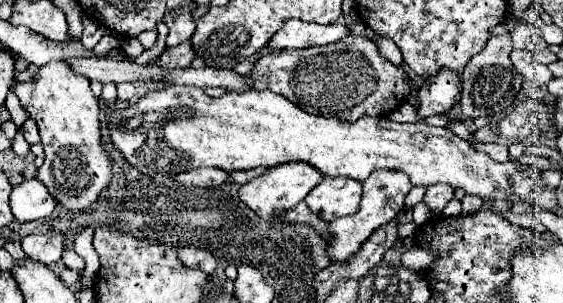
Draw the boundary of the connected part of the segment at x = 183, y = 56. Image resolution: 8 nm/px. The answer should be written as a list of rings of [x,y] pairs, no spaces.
[[[183,42],[177,48],[168,48],[161,56],[159,66],[167,68],[167,70],[175,70],[175,68],[187,68],[191,64],[191,60],[195,58],[191,42]]]

